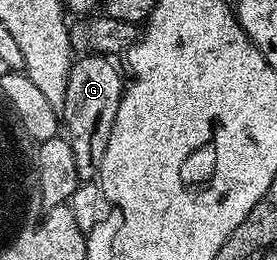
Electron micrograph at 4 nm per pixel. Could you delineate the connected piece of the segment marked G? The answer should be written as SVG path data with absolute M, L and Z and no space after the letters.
M78 55L69 71L65 105L59 109L63 117L63 132L75 154L75 170L79 170L82 182L96 181L100 177L111 126L115 126L115 114L119 114L123 79L113 64L116 63L108 56Z

